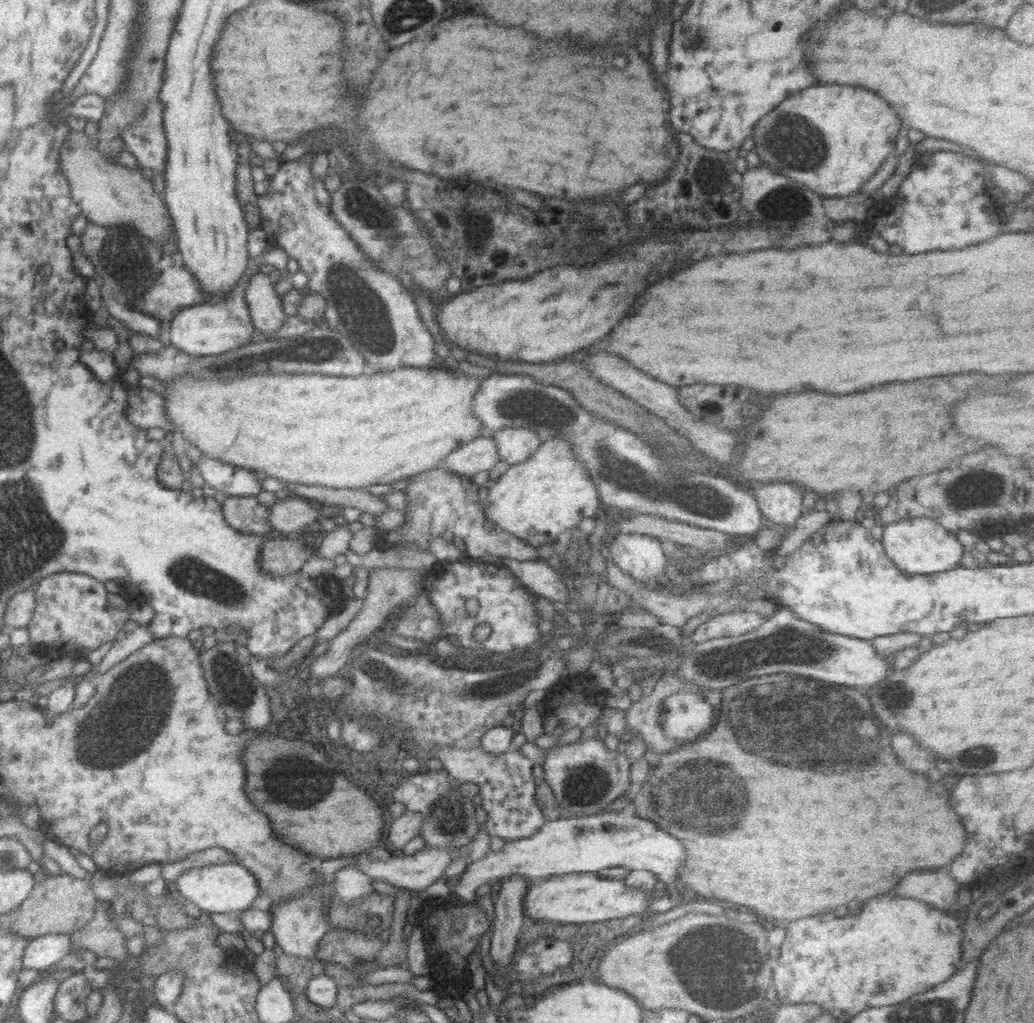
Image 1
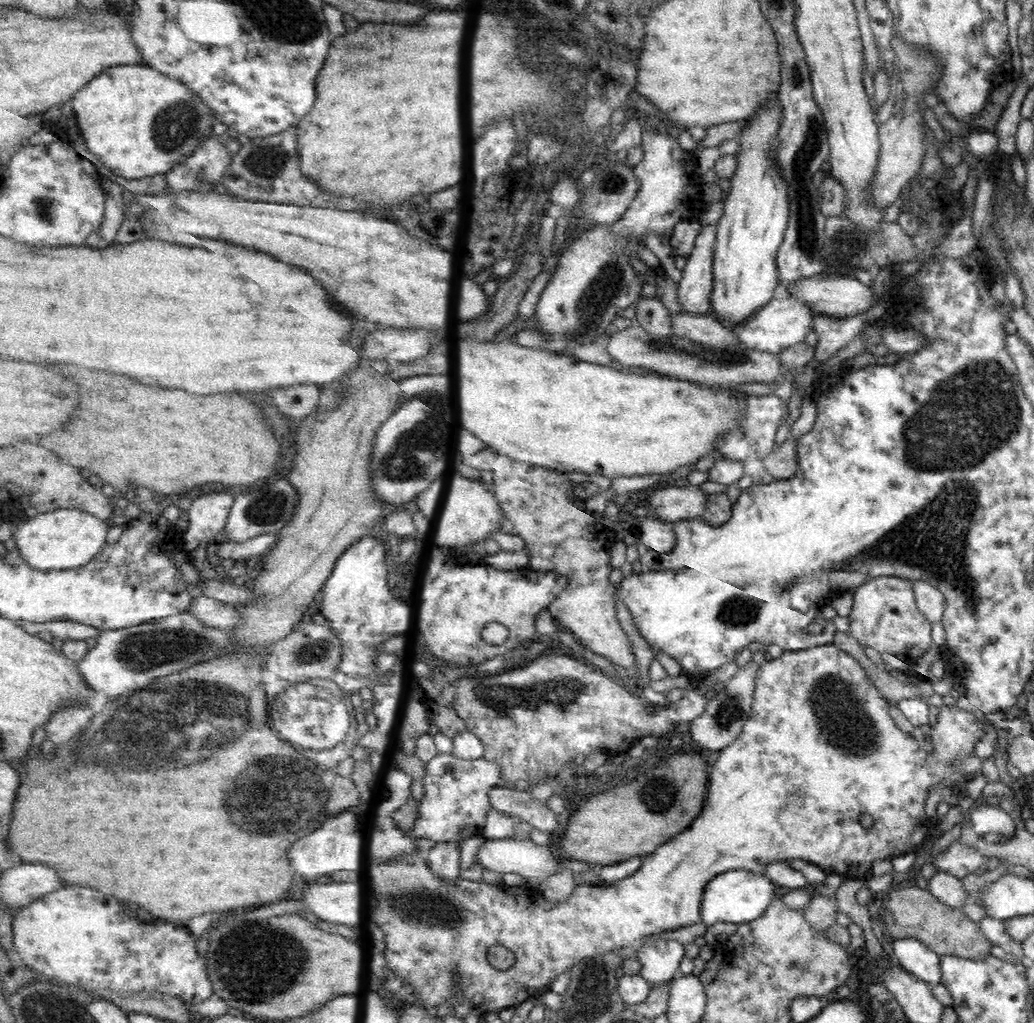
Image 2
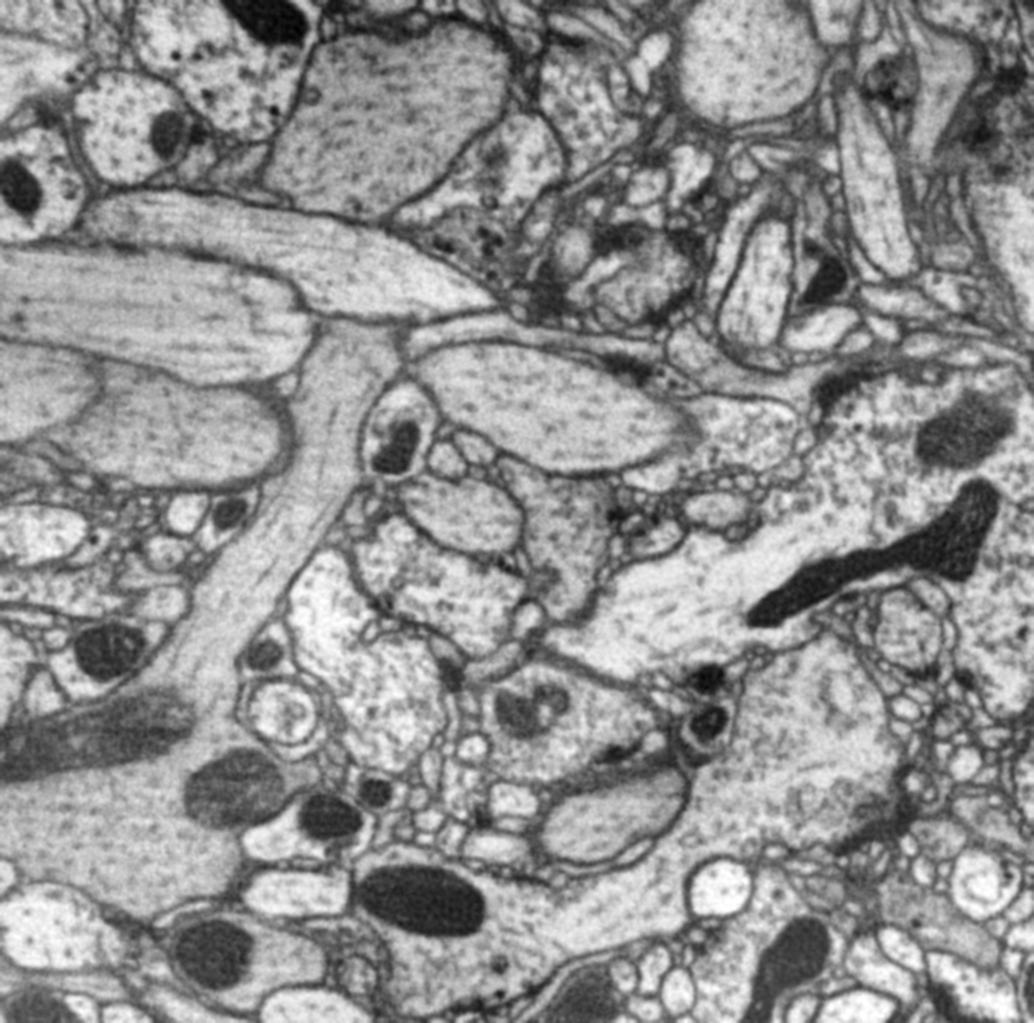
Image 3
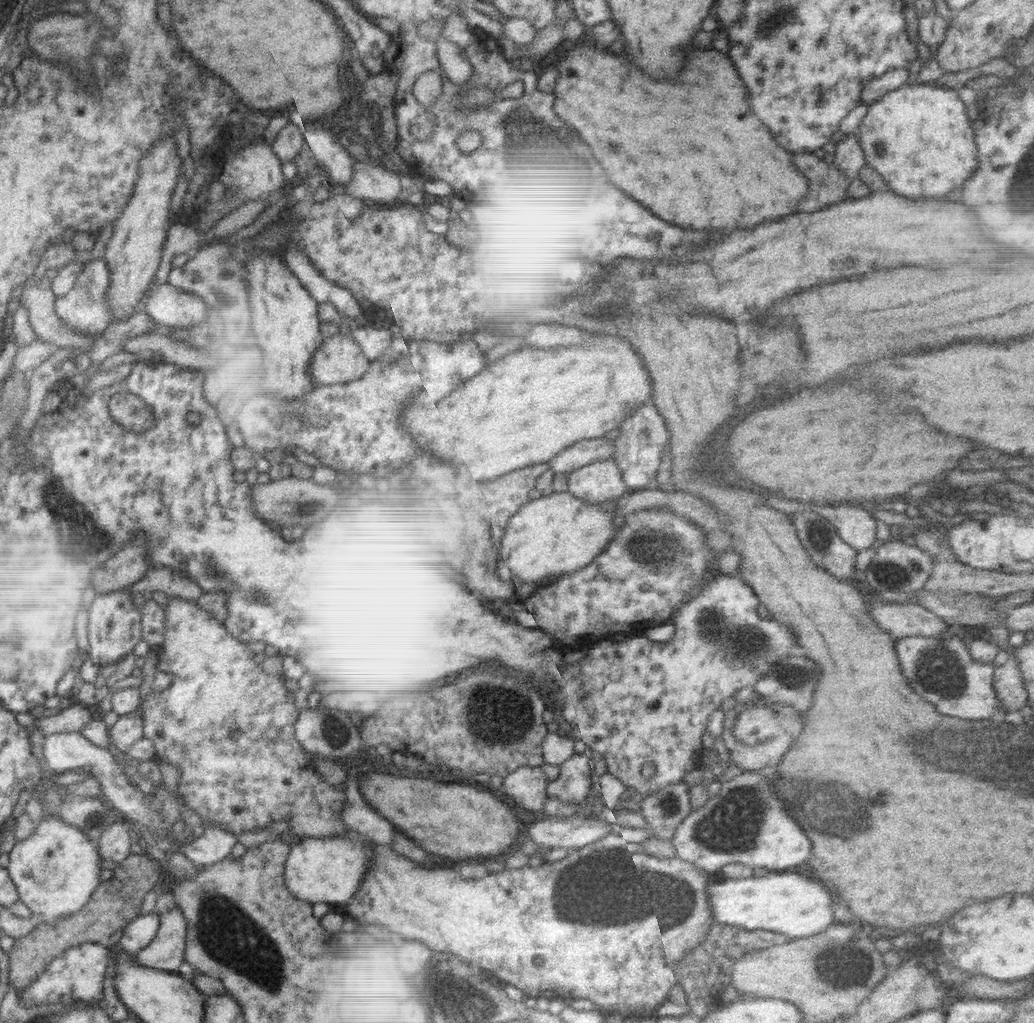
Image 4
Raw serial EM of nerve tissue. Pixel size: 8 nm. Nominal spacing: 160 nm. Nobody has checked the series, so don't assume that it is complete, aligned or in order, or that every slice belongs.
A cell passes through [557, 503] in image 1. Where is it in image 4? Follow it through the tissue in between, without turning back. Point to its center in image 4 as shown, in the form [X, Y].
[555, 535]

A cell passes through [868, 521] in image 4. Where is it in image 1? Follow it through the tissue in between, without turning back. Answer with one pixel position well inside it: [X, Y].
[780, 504]

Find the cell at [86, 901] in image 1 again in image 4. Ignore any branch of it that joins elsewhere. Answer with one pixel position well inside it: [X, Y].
[115, 903]

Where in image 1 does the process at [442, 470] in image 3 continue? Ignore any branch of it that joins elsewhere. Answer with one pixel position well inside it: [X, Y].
[514, 446]

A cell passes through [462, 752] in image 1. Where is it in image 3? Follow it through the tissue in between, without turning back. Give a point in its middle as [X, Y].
[463, 794]

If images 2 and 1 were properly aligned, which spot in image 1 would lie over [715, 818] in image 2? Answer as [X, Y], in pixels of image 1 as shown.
[255, 811]

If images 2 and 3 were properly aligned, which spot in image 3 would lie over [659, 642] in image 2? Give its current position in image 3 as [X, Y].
[656, 637]

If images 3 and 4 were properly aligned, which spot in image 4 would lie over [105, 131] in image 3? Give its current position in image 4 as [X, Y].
[932, 141]

